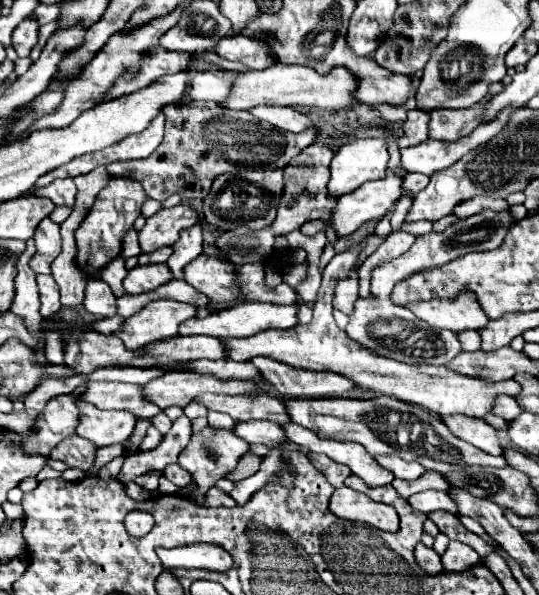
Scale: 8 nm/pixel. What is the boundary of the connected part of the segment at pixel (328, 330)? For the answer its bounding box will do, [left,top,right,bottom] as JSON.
[224,237,520,417]

